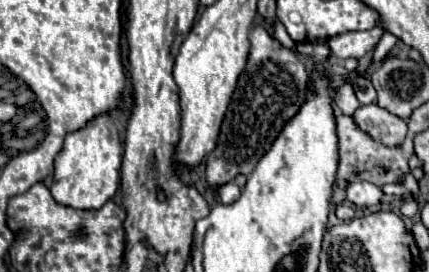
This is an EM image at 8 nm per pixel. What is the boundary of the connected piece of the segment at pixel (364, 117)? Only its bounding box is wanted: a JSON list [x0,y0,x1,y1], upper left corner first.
[353,103,407,147]

